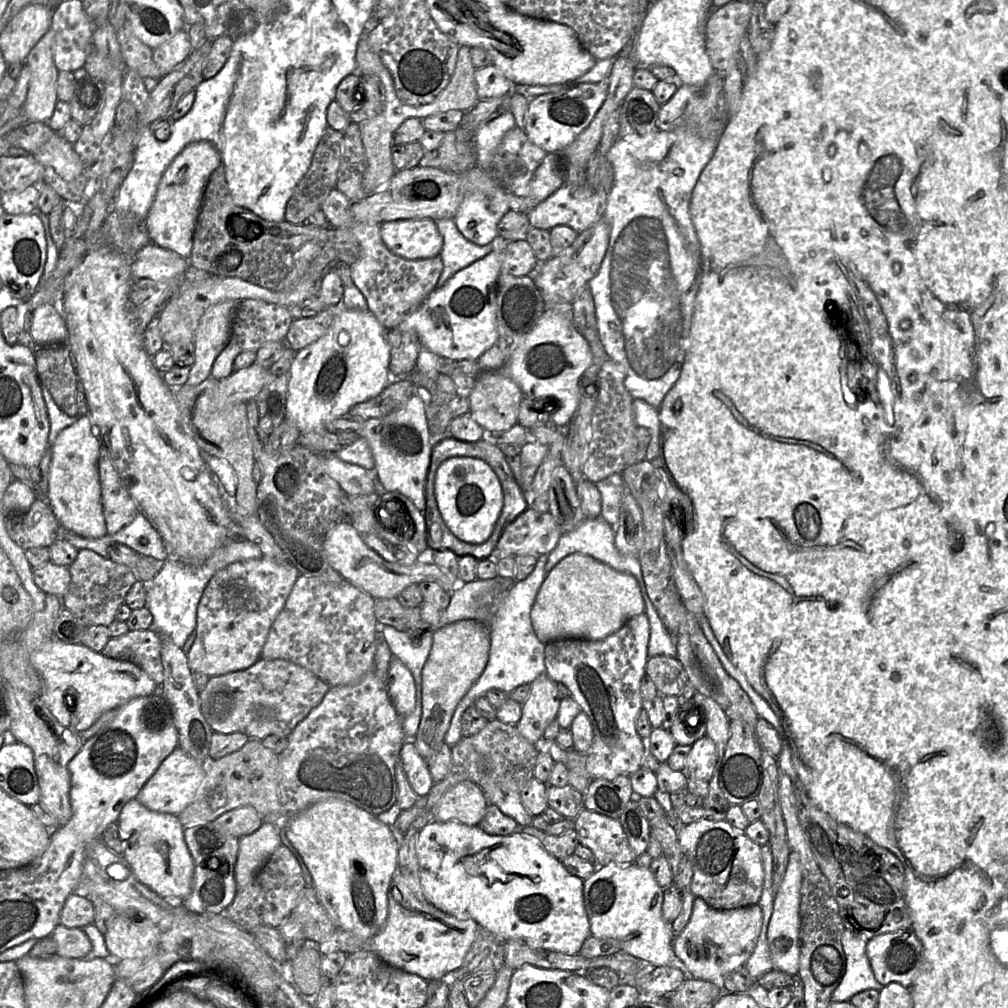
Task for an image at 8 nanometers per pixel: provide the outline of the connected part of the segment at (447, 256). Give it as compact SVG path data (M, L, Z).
M440 219L436 221L436 225L443 237L443 247L439 255L443 262L443 270L437 282L437 288L442 287L457 272L494 249L506 249L505 239L499 235L484 246L468 241L459 231L454 219Z

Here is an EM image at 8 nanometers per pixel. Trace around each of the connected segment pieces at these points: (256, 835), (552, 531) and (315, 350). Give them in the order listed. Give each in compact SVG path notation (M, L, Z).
M263 821L256 831L239 839L235 864L237 891L244 889L254 879L279 845L279 828L269 821Z
M527 508L503 531L491 559L508 556L549 554L557 545L562 533L550 512Z
M345 308L334 317L323 336L296 353L287 387L286 421L297 427L300 436L328 431L328 423L348 414L355 404L379 395L390 383L390 352L388 330L371 311Z

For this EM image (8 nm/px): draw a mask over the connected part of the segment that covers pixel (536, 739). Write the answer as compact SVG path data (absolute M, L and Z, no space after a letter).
M547 673L541 674L531 682L530 695L523 703L522 717L516 726L538 749L547 726L557 719L561 700L557 682Z

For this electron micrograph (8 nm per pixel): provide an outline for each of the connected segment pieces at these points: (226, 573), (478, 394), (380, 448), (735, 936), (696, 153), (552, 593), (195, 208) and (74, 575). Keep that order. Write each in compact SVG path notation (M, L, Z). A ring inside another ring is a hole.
M266 556L233 562L219 570L209 581L198 604L196 637L186 654L190 669L212 677L243 670L256 663L261 658L269 629L298 576L298 570L289 561L278 562Z
M503 370L481 372L469 397L470 413L489 437L489 434L506 431L518 423L519 407L524 397L520 387Z
M414 395L403 408L383 417L367 419L362 429L356 432L370 447L382 488L387 492L401 493L424 512L424 488L433 445L423 400Z
M696 897L688 924L674 937L673 951L687 966L692 978L720 982L729 972L744 967L756 946L762 922L763 913L757 904L717 910Z
M680 127L673 131L658 130L645 135L628 134L618 138L608 153L608 160L614 171L614 181L607 196L606 211L602 219L610 226L609 244L599 270L589 281L588 286L595 303L598 333L608 358L620 363L625 368L625 386L633 398L643 399L655 408L661 405L665 395L680 378L691 339L694 304L701 276L701 249L690 213L690 202L692 191L702 170L713 156L718 141L702 138L697 133Z
M575 552L564 557L546 575L531 610L531 622L537 638L544 644L565 638L602 640L644 611L641 589L633 575Z
M196 141L187 145L171 162L162 175L156 198L146 218L152 243L189 259L205 186L220 163L219 151L208 141Z
M85 549L78 552L68 569L71 581L61 599L62 605L84 626L104 625L108 627L116 619L116 612L124 603L127 592L137 581L132 569Z

